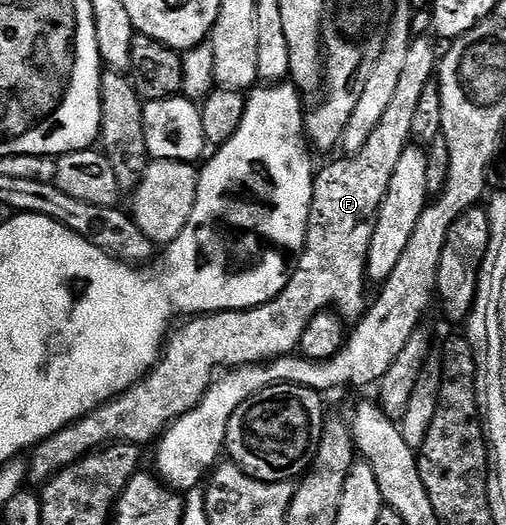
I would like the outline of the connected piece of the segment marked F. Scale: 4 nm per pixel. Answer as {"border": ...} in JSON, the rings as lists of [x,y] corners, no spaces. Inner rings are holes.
{"border":[[[417,35],[410,40],[395,96],[387,106],[383,119],[379,119],[379,127],[371,131],[371,139],[367,139],[363,151],[346,156],[344,158],[346,161],[337,161],[334,165],[323,166],[322,169],[320,166],[316,170],[313,178],[313,198],[309,208],[309,226],[305,236],[305,252],[298,259],[287,287],[283,287],[278,297],[262,305],[256,305],[254,309],[197,315],[186,320],[184,322],[186,325],[182,329],[174,328],[168,334],[167,344],[157,364],[145,374],[142,380],[136,381],[127,392],[113,397],[95,411],[83,415],[83,419],[71,423],[63,431],[33,446],[27,457],[27,481],[30,486],[44,486],[45,482],[51,480],[59,471],[71,467],[71,463],[83,460],[94,449],[114,443],[138,447],[146,447],[145,445],[149,444],[152,446],[174,421],[187,415],[187,411],[191,411],[200,403],[209,386],[213,384],[218,371],[237,369],[241,365],[260,365],[266,361],[274,361],[277,357],[290,356],[300,346],[303,331],[307,331],[307,323],[311,323],[315,315],[334,309],[349,323],[356,323],[365,316],[367,312],[365,268],[367,251],[371,247],[371,235],[375,235],[377,216],[387,195],[387,187],[391,187],[391,175],[395,175],[395,166],[399,164],[403,151],[410,148],[414,140],[412,123],[419,99],[422,98],[427,83],[435,79],[435,70],[439,64],[439,49],[433,46],[434,38],[429,37]]]}

